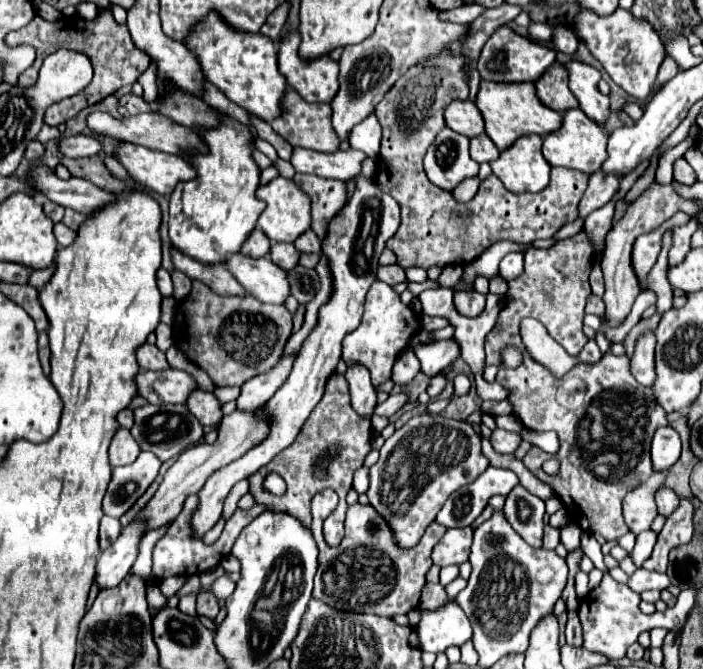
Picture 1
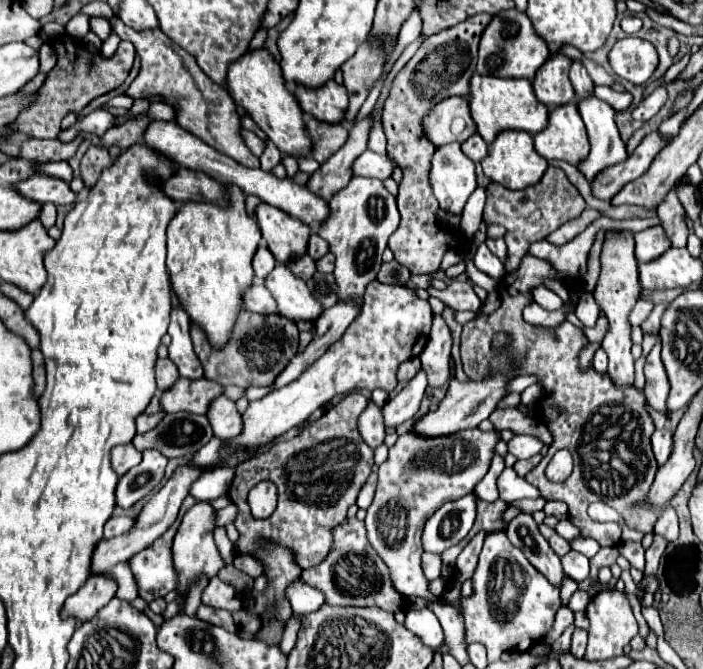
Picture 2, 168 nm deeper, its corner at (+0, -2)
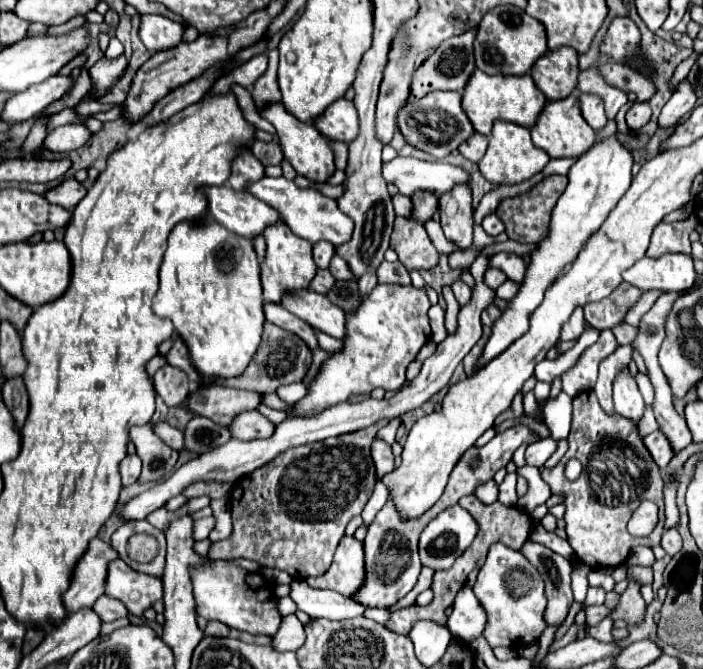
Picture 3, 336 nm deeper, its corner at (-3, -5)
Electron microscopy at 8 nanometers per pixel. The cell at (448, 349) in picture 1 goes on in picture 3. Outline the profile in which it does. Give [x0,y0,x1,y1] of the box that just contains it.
[376,419,400,445]

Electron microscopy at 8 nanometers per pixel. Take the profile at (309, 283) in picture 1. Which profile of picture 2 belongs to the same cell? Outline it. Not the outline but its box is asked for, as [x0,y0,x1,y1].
[307,272,337,310]

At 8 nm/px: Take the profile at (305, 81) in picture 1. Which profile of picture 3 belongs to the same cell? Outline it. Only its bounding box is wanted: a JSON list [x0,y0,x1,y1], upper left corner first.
[316,101,358,143]

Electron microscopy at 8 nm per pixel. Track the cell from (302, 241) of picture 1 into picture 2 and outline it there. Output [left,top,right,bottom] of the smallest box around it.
[307,232,329,260]

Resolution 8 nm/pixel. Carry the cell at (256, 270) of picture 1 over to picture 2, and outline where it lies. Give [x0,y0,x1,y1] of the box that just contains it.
[265,264,321,320]

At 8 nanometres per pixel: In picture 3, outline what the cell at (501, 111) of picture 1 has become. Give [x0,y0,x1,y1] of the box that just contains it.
[462,69,546,137]

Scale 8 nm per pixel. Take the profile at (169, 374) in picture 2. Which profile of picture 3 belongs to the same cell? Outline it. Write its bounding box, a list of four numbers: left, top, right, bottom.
[154,365,190,407]

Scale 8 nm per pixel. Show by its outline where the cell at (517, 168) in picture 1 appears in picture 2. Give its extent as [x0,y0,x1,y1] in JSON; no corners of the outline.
[481,130,549,190]

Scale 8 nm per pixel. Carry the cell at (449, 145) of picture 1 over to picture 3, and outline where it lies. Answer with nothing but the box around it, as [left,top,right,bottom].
[440,189,472,249]

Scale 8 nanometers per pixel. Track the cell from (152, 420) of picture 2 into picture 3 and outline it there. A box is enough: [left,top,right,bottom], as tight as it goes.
[156,423,184,451]

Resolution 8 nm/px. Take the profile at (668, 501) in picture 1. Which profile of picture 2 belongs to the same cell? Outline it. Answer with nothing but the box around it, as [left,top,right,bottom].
[655,506,679,542]

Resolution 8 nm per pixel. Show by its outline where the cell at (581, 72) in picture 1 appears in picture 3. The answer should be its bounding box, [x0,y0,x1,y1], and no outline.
[476,137,632,369]

